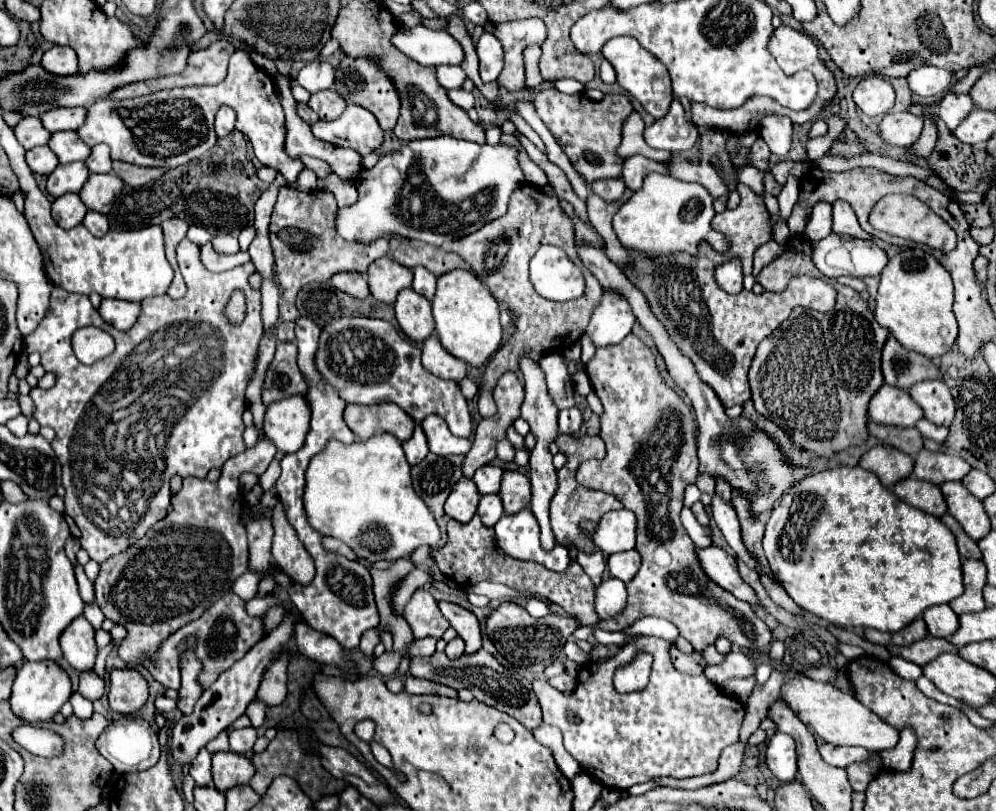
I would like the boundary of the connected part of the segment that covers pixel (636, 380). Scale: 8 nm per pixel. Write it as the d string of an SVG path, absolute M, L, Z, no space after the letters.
M633 333L625 337L619 345L611 345L607 349L597 349L595 357L585 365L585 373L591 379L593 391L601 399L605 413L601 415L601 439L605 441L607 455L601 461L585 461L577 469L577 481L583 487L599 489L605 493L613 493L625 509L633 511L637 517L637 545L635 551L641 553L641 569L627 583L627 607L621 615L601 621L599 627L605 631L621 631L633 625L641 617L663 617L677 625L679 635L685 637L697 653L703 653L705 647L713 645L719 635L731 639L731 643L741 649L751 651L767 651L771 647L771 631L769 627L755 617L749 603L733 597L719 585L715 585L699 567L695 557L695 545L687 531L679 521L679 511L683 507L683 489L689 483L695 483L699 461L697 447L693 439L693 417L689 407L681 401L681 397L665 385L659 369L655 365L655 357L651 349L637 339Z

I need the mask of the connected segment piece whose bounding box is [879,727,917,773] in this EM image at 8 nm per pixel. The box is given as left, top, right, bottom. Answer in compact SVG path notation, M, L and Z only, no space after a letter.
M905 727L905 731L901 731L901 739L895 745L895 749L881 751L879 757L885 767L891 767L893 771L903 773L903 771L909 771L909 767L913 763L915 749L917 749L917 735L913 733L911 727Z

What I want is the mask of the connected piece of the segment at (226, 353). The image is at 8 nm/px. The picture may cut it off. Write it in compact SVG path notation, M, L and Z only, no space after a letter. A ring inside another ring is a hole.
M183 239L177 247L177 263L187 283L187 295L177 301L169 295L147 297L141 301L141 313L129 331L117 331L113 325L105 323L91 305L89 297L65 293L65 289L53 287L47 317L29 337L25 337L25 351L41 353L41 365L57 373L57 381L51 389L31 389L29 395L37 407L33 417L41 425L53 427L57 433L53 439L53 449L63 463L63 515L69 523L71 535L99 565L129 549L129 545L139 541L149 527L167 515L167 491L173 475L203 479L209 469L221 469L229 457L245 451L245 425L241 421L247 407L245 387L247 375L253 367L253 357L263 337L261 293L251 289L247 281L255 267L249 261L229 271L213 273L201 263L199 247L187 239ZM233 289L241 289L247 297L247 317L239 327L231 327L223 317L223 307ZM85 325L97 325L99 329L113 333L117 349L109 355L109 359L97 361L95 365L83 365L77 361L71 351L71 335L75 329ZM91 465L119 465L121 479L117 475L115 483L109 487L91 487Z

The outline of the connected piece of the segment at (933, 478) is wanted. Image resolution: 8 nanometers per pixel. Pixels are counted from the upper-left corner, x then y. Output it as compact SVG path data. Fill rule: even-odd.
M921 449L915 459L913 475L917 479L941 485L947 481L961 481L969 471L971 471L969 463L959 457L945 455L945 453L931 453L927 449Z

